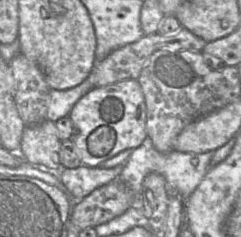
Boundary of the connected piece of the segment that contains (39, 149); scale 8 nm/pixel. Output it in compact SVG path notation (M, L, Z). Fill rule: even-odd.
M44 120L37 125L25 127L19 154L32 165L60 170L60 144L56 123Z

